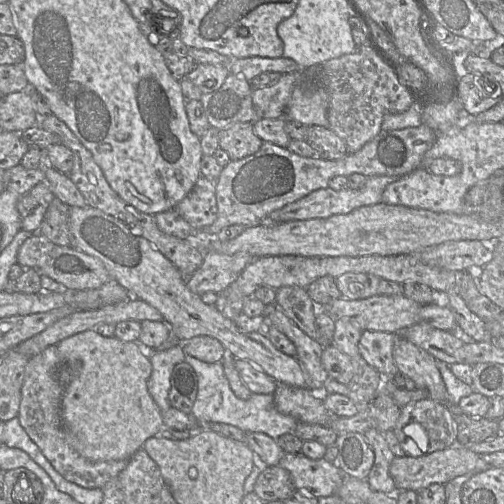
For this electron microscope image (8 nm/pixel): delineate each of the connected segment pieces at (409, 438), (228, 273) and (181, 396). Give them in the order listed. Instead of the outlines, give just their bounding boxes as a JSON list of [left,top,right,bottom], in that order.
[[394,398,457,457],[186,250,252,296],[169,362,197,413]]

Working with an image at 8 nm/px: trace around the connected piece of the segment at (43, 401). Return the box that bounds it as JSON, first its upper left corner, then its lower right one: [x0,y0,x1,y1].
[17,345,129,489]

